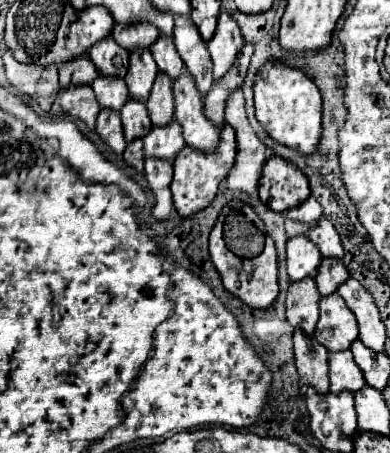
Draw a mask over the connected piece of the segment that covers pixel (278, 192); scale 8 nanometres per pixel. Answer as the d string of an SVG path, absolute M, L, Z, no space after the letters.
M272 155L266 161L258 189L260 199L278 213L288 211L310 197L306 175L280 155Z

